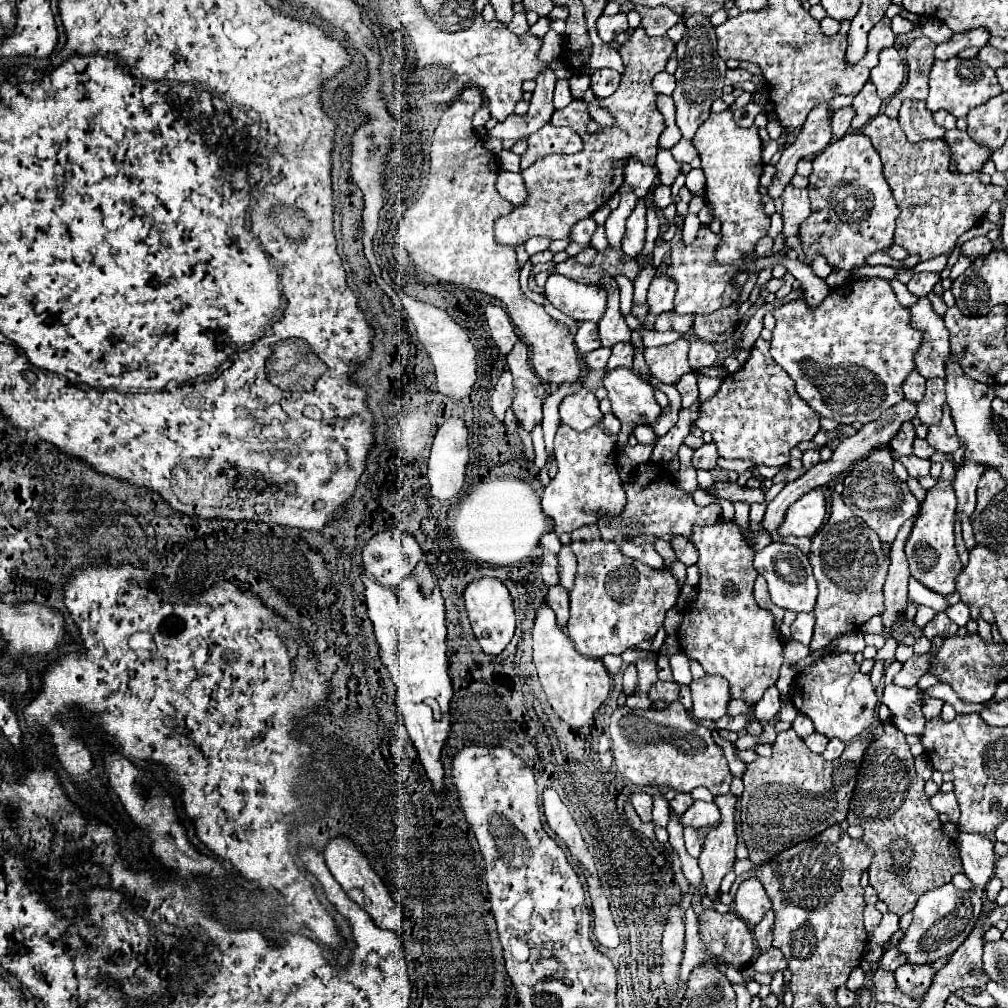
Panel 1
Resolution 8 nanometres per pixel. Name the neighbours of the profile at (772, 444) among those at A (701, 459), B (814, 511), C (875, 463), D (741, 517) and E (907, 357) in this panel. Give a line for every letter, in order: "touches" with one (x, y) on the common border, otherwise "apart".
A: touches (716, 447)
B: apart
C: apart
D: apart
E: touches (793, 380)

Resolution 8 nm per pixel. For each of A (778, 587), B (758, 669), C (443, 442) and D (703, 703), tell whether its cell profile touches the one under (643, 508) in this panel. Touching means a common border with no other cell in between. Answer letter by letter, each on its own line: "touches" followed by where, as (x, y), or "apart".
A: apart
B: touches (703, 525)
C: apart
D: apart

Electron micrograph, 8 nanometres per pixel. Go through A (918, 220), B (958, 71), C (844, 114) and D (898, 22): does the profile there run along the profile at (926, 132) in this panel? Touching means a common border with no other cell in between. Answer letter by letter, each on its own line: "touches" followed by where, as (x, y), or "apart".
A: touches (914, 141)
B: touches (927, 107)
C: apart
D: apart

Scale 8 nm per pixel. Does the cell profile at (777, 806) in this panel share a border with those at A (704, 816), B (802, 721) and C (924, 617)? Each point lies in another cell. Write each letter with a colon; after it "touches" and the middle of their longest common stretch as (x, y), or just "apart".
A: apart
B: touches (797, 734)
C: apart

